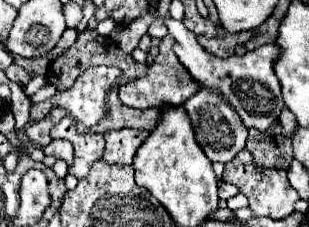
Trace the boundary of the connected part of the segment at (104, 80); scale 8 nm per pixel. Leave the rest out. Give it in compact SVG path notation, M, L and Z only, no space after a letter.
M99 65L99 67L91 67L87 69L83 75L77 77L77 81L73 83L71 89L65 89L65 91L57 91L51 99L47 101L41 101L41 103L32 103L30 101L30 123L31 121L38 121L37 118L45 118L51 111L52 107L61 107L68 111L69 115L81 121L87 129L95 127L99 121L107 113L107 95L111 91L111 87L119 81L119 77L123 75L121 69L117 67L105 67L105 65Z

